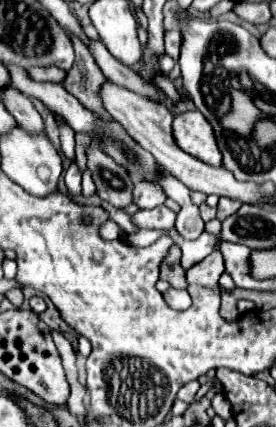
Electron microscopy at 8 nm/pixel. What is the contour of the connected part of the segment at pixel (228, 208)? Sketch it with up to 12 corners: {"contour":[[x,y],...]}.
{"contour":[[222,197],[218,203],[218,219],[234,215],[240,201]]}

